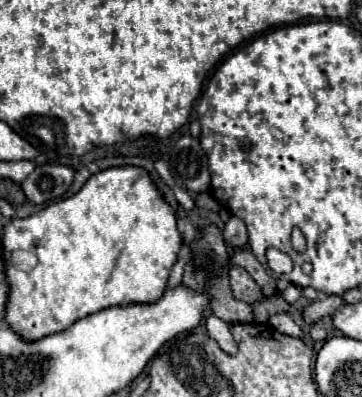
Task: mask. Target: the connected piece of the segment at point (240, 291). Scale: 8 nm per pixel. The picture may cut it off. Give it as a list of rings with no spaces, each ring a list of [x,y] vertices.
[[[236,265],[230,269],[230,287],[232,287],[232,293],[236,299],[248,301],[248,303],[254,301],[248,295],[260,295],[262,293],[260,285],[256,285],[256,281],[250,277],[250,273],[246,269],[236,267]]]

